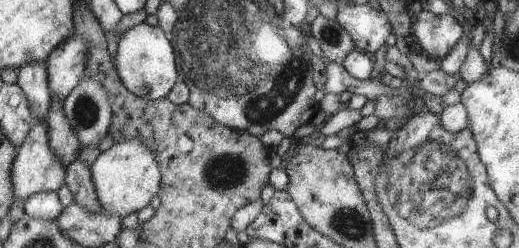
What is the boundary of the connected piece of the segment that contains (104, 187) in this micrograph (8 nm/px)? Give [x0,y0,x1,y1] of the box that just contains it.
[91,139,160,219]

